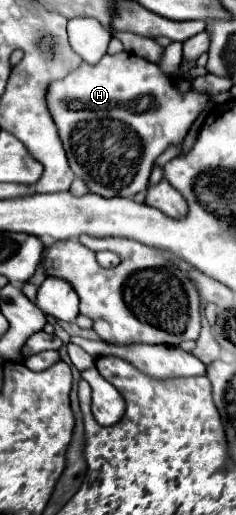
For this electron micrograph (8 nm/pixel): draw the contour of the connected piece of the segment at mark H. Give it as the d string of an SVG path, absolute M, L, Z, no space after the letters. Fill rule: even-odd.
M126 51L104 55L96 65L82 63L76 71L68 73L68 77L52 81L46 91L46 105L56 121L70 169L86 183L88 191L102 197L134 197L148 189L148 177L156 157L170 143L180 143L186 137L206 101L208 95L198 91L180 93L172 79L160 73L158 65Z

